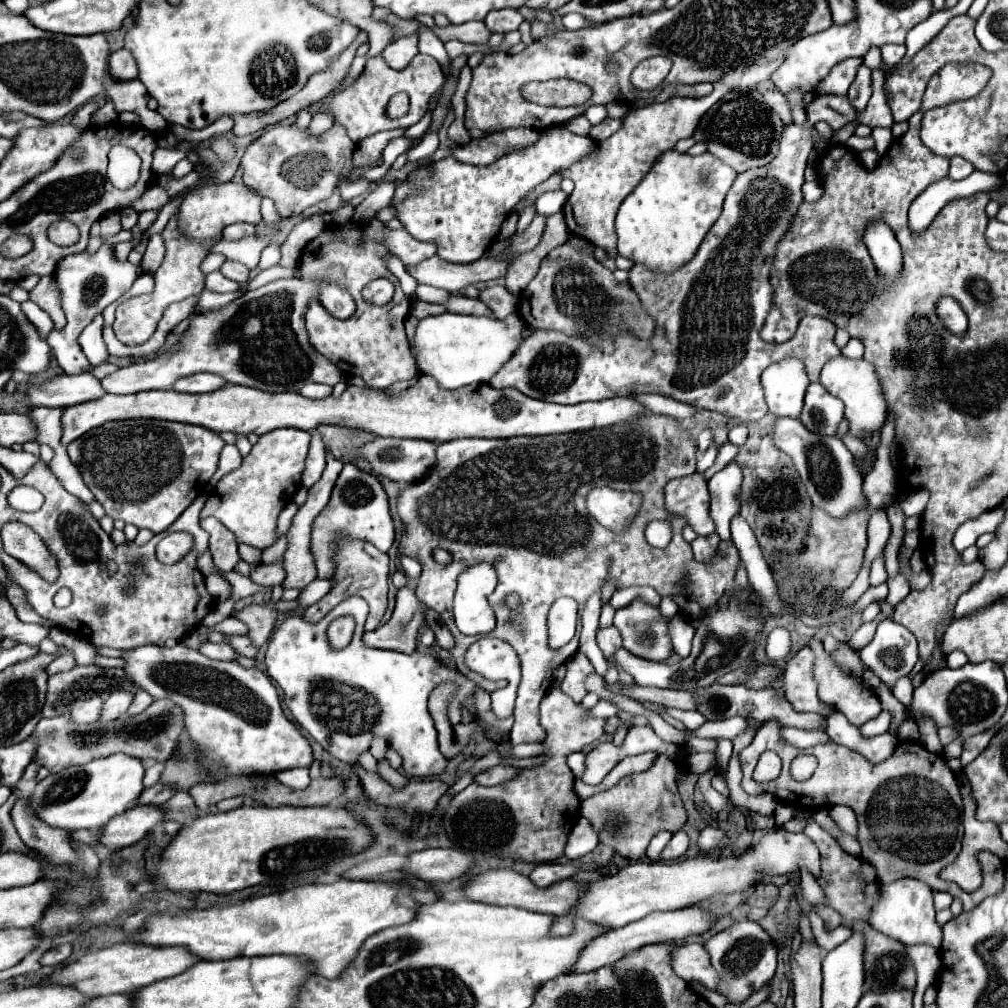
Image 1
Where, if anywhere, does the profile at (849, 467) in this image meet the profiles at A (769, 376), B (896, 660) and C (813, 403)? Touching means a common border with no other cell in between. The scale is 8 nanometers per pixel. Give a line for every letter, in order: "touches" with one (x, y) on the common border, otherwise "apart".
A: touches (790, 416)
B: apart
C: touches (812, 431)

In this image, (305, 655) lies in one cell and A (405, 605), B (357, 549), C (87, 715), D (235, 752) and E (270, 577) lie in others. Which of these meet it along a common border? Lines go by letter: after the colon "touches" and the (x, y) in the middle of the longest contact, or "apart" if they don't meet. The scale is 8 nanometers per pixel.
A: touches (385, 649)
B: touches (338, 604)
C: apart
D: touches (276, 688)
E: apart

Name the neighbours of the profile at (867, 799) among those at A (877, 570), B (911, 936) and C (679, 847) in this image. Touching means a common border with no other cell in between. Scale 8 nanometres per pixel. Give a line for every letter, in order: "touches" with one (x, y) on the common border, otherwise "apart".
A: apart
B: touches (910, 878)
C: apart

